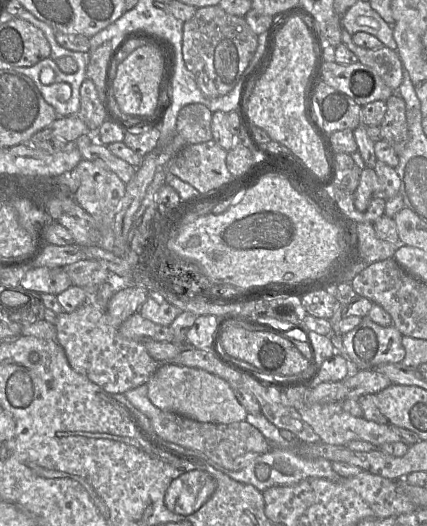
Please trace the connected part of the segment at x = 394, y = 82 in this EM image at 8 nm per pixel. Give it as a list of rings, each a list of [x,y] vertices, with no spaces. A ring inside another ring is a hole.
[[[342,29],[342,42],[358,58],[358,61],[374,69],[393,91],[398,90],[403,80],[404,66],[397,51],[386,46],[378,49],[361,47],[354,43],[352,35]]]

